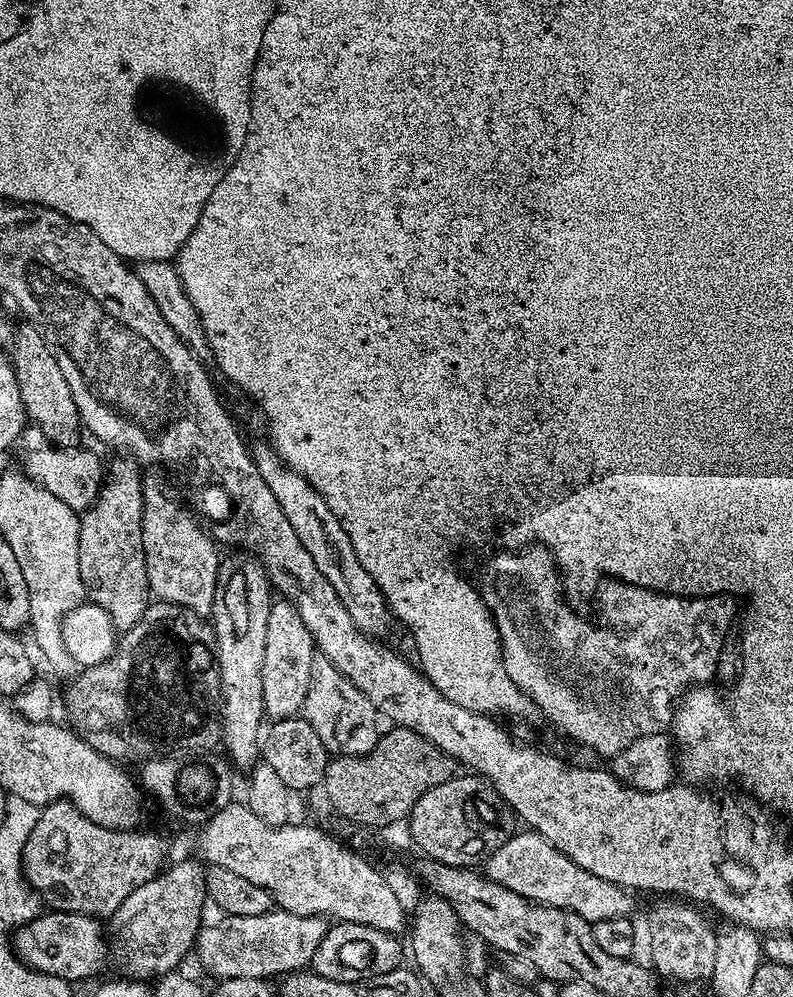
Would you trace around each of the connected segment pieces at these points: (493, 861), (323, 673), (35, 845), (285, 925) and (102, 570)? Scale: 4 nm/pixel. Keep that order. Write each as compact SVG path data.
M517 831L487 857L487 864L488 879L514 890L514 894L533 900L536 904L565 908L567 912L576 912L589 922L633 915L632 900L628 897L631 895L625 889L582 870L582 866L578 866L569 856L562 854L537 832Z
M319 654L310 662L310 690L306 690L302 718L314 726L314 734L322 738L322 746L332 756L365 756L382 738L382 728L376 725L378 713L370 698L330 658Z
M56 800L52 804L43 805L40 808L40 817L38 822L34 822L34 830L30 830L30 838L26 838L26 846L22 850L22 866L24 867L24 879L31 885L33 891L43 898L43 901L54 910L63 912L78 912L86 913L88 916L92 916L99 920L109 919L113 913L116 912L118 906L125 901L126 897L137 889L138 886L142 886L142 883L153 880L160 871L162 871L162 865L165 863L166 856L160 852L160 846L164 840L159 835L152 832L140 832L141 830L121 830L119 828L104 828L98 822L92 822L90 818L86 818L86 814L82 814L74 807L69 800Z
M273 910L257 916L219 917L217 924L205 923L196 936L194 956L216 976L217 981L230 978L268 980L309 967L318 950L318 942L328 932L329 921L322 916L299 916L283 910Z
M118 456L106 468L106 481L91 507L81 515L79 526L78 568L79 577L87 601L101 606L110 614L119 631L134 628L138 619L145 613L152 598L145 566L145 552L142 544L143 504L145 491L142 490L141 467L132 457Z

